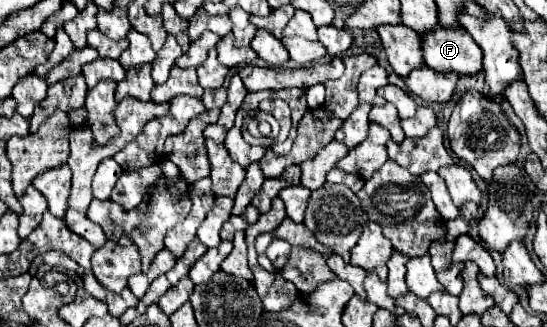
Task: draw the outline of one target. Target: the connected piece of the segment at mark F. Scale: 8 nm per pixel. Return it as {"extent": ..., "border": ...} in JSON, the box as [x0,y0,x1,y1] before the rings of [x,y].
{"extent":[422,30,482,74],"border":[[[434,30],[434,34],[422,36],[424,62],[434,72],[456,72],[456,74],[478,74],[482,70],[482,50],[466,34],[466,30]]]}

